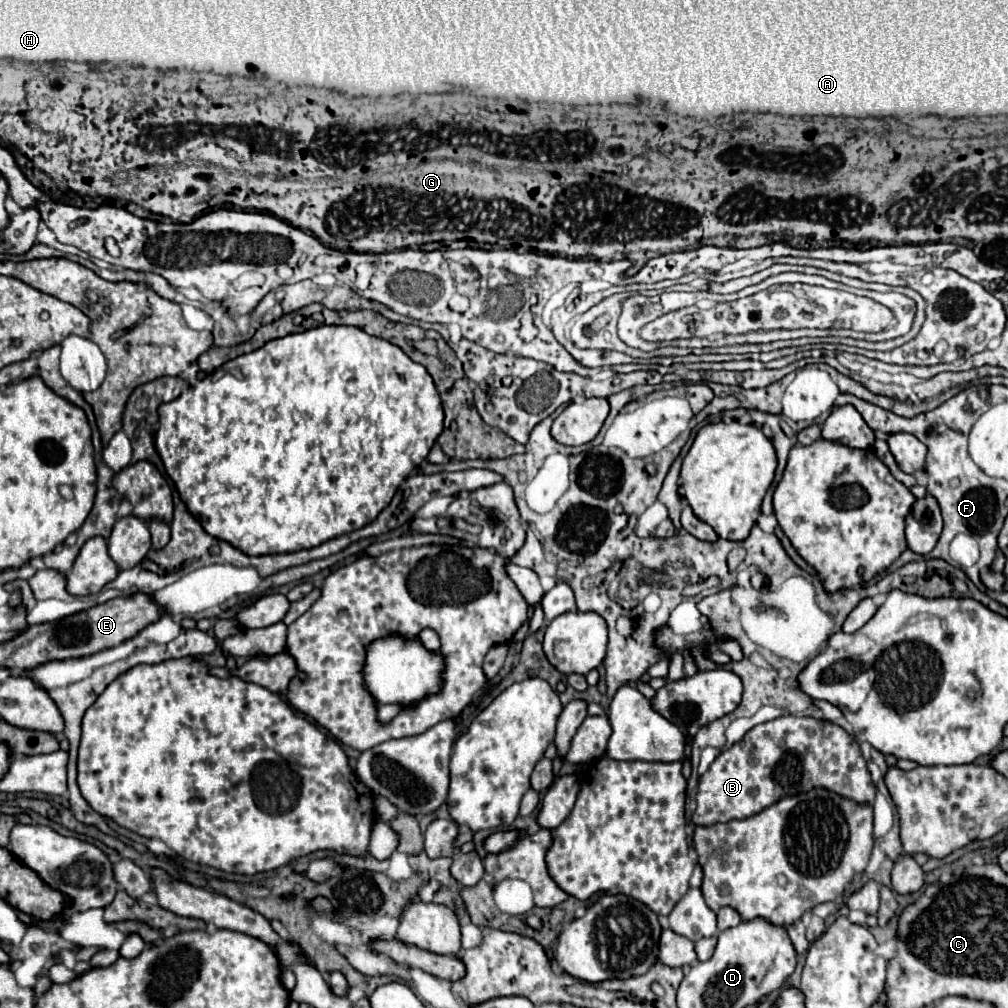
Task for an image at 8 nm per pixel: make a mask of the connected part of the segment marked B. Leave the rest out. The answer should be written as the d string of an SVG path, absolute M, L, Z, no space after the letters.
M782 716L772 722L764 722L754 726L746 732L746 736L736 742L734 746L720 752L720 756L710 764L710 768L700 776L698 792L696 792L696 812L692 816L694 824L700 826L712 826L718 822L730 822L730 820L742 820L748 816L754 816L762 812L764 808L772 806L774 802L794 796L800 792L808 792L816 786L834 790L836 794L854 800L856 804L874 804L876 788L870 780L870 772L866 768L866 760L860 752L860 746L850 734L826 720L818 718L796 718L796 716Z

